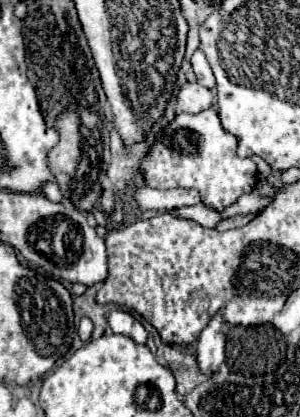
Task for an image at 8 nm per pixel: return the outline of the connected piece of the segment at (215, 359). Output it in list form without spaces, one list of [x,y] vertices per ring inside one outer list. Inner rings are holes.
[[[219,311],[209,325],[201,331],[197,343],[197,363],[203,373],[213,373],[225,361],[225,331],[227,325],[223,321],[223,313]]]

